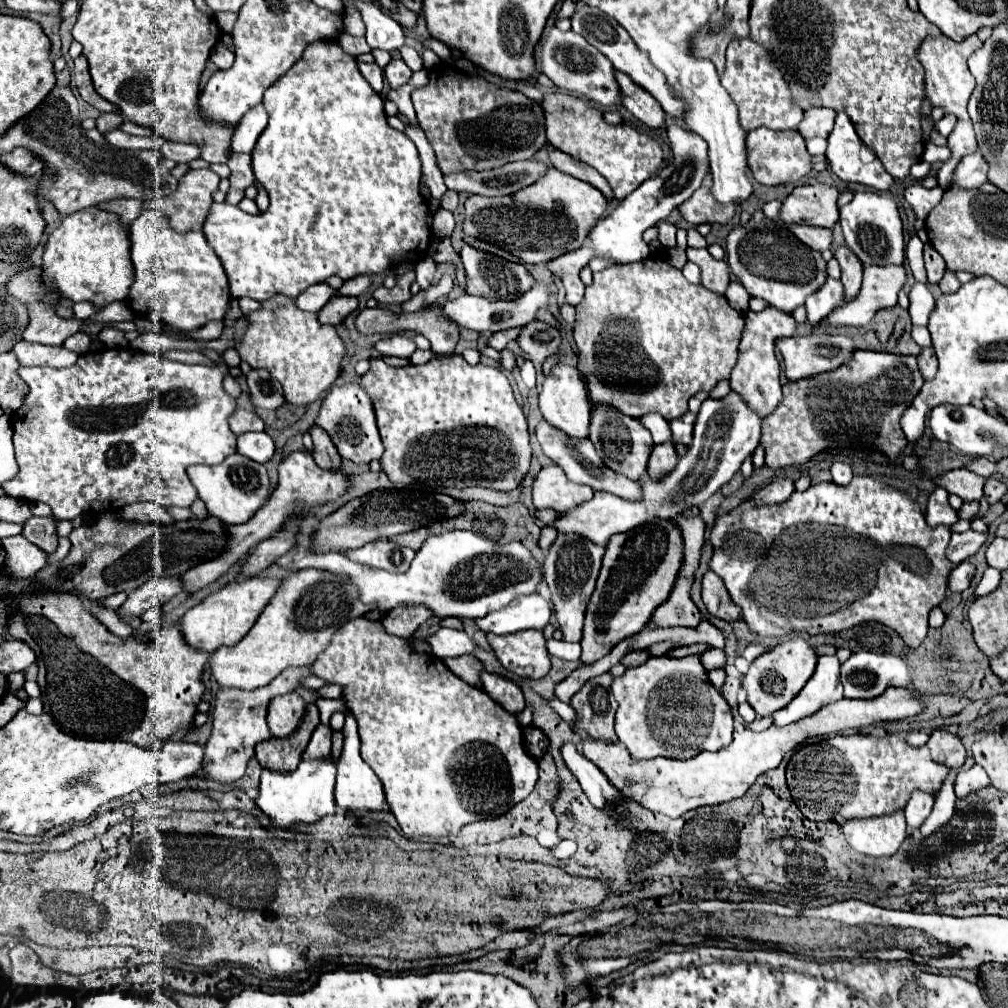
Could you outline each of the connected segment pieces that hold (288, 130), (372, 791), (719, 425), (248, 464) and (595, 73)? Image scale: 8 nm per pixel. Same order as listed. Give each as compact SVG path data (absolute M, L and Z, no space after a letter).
M316 41L316 43L312 43L304 51L300 61L296 61L292 65L292 69L278 79L278 83L274 83L266 89L262 103L264 103L270 119L268 119L268 125L262 131L262 135L260 135L260 139L258 139L258 143L252 151L252 169L254 169L256 181L262 183L262 187L268 191L270 207L264 213L248 215L238 207L232 207L232 205L226 205L226 203L212 203L210 213L204 221L206 241L212 245L216 255L220 255L220 261L222 261L224 269L228 271L230 293L232 293L234 299L252 297L256 301L264 301L264 299L270 299L270 295L274 295L274 293L284 293L284 295L290 295L290 297L298 297L310 285L322 283L330 275L338 275L346 281L346 279L352 279L352 277L358 277L358 275L372 275L374 271L384 273L384 271L388 271L394 265L404 263L404 261L416 263L428 253L432 231L428 227L426 199L418 191L418 183L420 183L422 173L420 173L420 157L418 157L416 145L404 133L392 129L386 123L382 97L362 79L358 67L356 67L356 59L346 55L340 49L338 41Z
M347 711L344 723L344 749L338 759L338 773L336 773L336 803L348 811L360 813L362 809L382 809L384 803L384 789L376 773L370 769L368 763L360 757L360 737L358 737L358 726L353 715Z
M730 391L722 399L708 397L698 411L692 447L686 451L684 457L678 459L678 465L662 479L640 479L640 501L628 501L612 493L596 491L596 495L590 501L582 503L582 507L558 517L558 521L554 521L554 527L560 533L582 533L586 539L606 545L612 535L632 531L642 523L654 519L674 521L686 509L694 509L708 501L724 483L734 477L742 461L750 457L758 447L762 437L762 421L764 417L750 409L748 403L736 391Z
M230 455L220 465L192 465L188 467L188 477L198 491L198 497L206 503L210 515L218 515L228 525L246 523L268 497L268 473L266 467L246 459L244 455Z
M558 27L550 31L546 41L542 43L540 67L542 67L542 73L560 89L574 91L576 95L588 97L604 107L620 105L620 91L614 79L614 67L596 47L592 47L582 35L576 35L574 31L564 33Z

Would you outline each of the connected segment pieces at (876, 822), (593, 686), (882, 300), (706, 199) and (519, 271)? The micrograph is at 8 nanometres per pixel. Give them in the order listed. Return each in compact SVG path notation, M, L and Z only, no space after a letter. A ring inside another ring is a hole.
M902 809L870 819L850 819L842 825L842 833L852 849L872 857L894 855L908 835Z
M602 673L596 679L584 683L584 687L572 697L570 705L578 713L574 729L584 729L592 739L616 741L614 719L618 703L612 693L612 673Z
M866 265L864 267L864 281L862 289L856 295L856 299L844 303L842 307L836 307L818 327L816 331L828 331L844 325L864 325L868 323L880 309L894 307L898 303L898 291L906 281L906 271L902 265Z
M708 171L706 177L704 177L704 183L700 189L694 191L694 195L682 203L678 209L682 211L684 219L692 225L702 225L702 223L720 223L720 225L726 225L736 209L740 207L742 203L728 203L722 207L722 203L718 203L712 195L712 173Z
M464 245L460 251L462 265L466 269L466 293L468 295L478 295L488 301L510 301L528 291L534 283L534 277L522 263L512 263L502 257L496 257L492 253L474 249L470 245Z

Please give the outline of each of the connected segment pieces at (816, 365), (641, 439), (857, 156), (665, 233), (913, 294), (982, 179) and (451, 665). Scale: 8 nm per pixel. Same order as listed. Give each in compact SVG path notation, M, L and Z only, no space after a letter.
M808 335L808 337L782 337L778 339L778 349L784 357L784 373L790 381L800 381L812 375L820 375L826 371L834 371L842 365L846 365L856 351L854 341L844 335Z
M598 407L598 411L592 411L590 441L594 443L604 465L608 465L614 473L626 475L632 481L638 481L646 473L654 441L650 439L650 433L646 431L646 427L642 427L638 419L630 419L620 411L610 411L610 407Z
M840 111L836 113L836 123L834 123L834 129L828 137L828 151L826 151L826 159L830 163L830 169L842 179L842 181L848 181L848 183L862 183L862 185L868 185L868 187L874 187L874 189L880 189L880 191L886 191L890 185L892 185L892 177L886 173L886 169L882 167L882 163L878 161L878 157L860 141L860 137L856 135L856 129L850 121L850 117Z
M658 223L660 229L660 243L662 247L676 247L676 227L672 223Z
M914 283L910 293L910 317L916 325L926 325L928 323L928 315L934 309L934 297L928 291L928 287L924 283Z
M976 151L972 155L966 155L966 159L962 159L958 171L954 173L952 183L958 183L960 187L966 189L978 189L988 181L988 169L990 169L988 161L980 151Z
M460 655L454 659L444 659L444 665L458 675L462 681L466 681L472 687L480 687L480 671L484 669L482 663L474 655Z

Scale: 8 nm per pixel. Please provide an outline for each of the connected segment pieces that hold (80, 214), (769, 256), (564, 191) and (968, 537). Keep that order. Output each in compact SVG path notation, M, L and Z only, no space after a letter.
M86 207L64 217L50 233L44 251L44 279L72 301L94 301L104 307L112 301L126 299L134 283L134 267L130 261L130 229L122 225L118 215L98 207Z
M762 209L750 217L748 225L738 225L732 229L726 249L728 265L746 291L784 313L792 313L796 307L804 305L806 297L818 291L828 279L826 261L822 255L794 239L794 235L784 231L776 221L764 217Z
M550 167L536 183L502 199L470 195L464 203L464 231L472 237L496 243L522 263L548 263L554 257L582 247L594 223L608 207L606 197L590 183L578 181Z
M972 529L964 533L952 533L950 545L948 545L948 559L952 563L962 563L968 557L972 557L988 539L988 533L976 533Z

